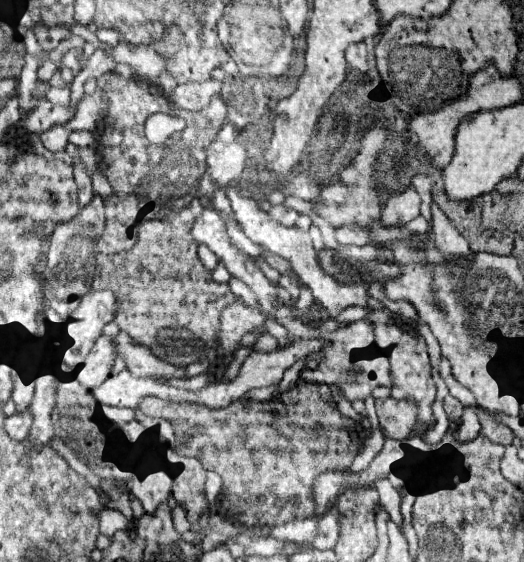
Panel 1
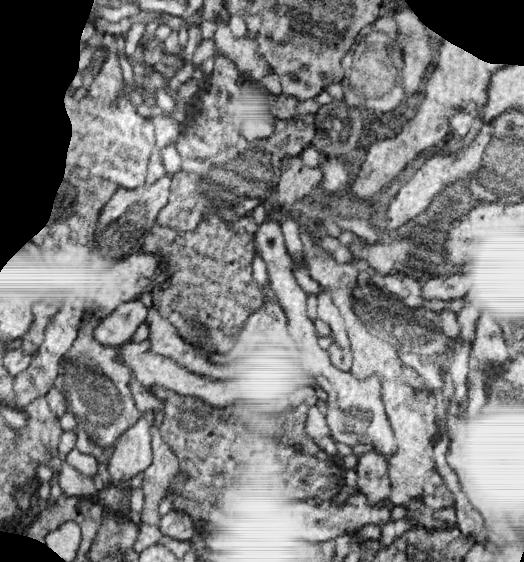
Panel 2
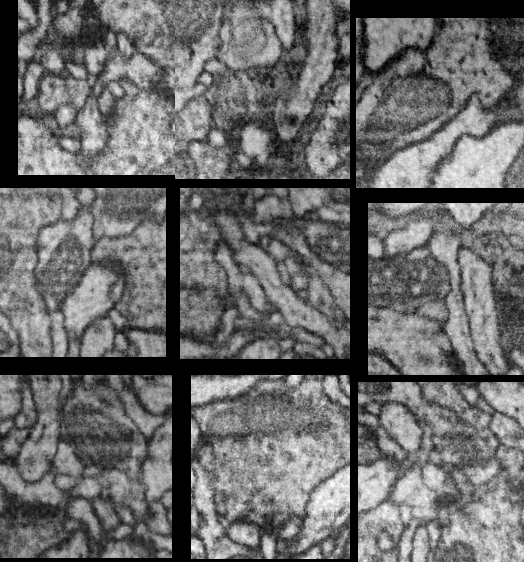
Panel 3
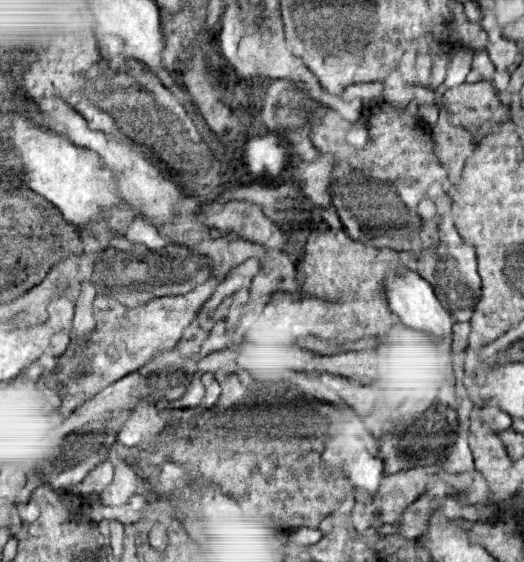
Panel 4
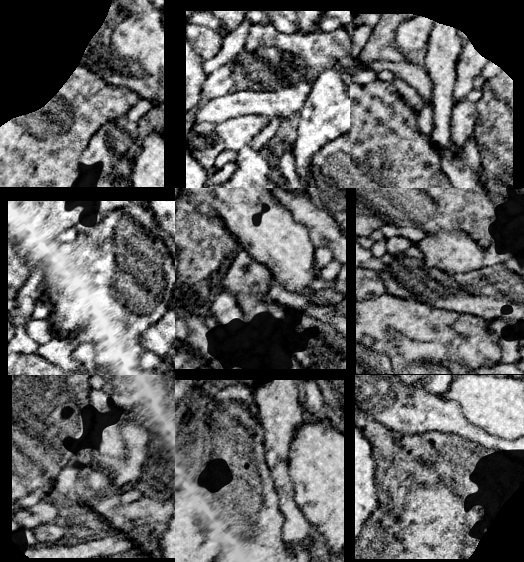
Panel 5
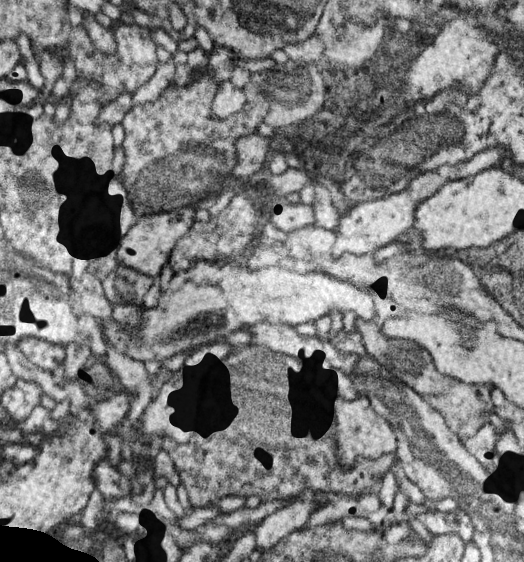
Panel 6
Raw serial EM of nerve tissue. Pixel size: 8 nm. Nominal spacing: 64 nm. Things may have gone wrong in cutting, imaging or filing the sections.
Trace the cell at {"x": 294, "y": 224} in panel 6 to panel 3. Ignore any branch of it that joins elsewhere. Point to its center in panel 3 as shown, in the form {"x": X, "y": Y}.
{"x": 271, "y": 207}

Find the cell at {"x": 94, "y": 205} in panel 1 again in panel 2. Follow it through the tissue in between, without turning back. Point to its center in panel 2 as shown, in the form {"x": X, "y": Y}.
{"x": 125, "y": 220}

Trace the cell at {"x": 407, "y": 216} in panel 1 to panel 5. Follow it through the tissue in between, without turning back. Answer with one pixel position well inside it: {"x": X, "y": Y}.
{"x": 315, "y": 402}

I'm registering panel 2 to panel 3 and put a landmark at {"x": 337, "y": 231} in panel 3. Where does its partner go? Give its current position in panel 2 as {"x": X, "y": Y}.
{"x": 377, "y": 297}

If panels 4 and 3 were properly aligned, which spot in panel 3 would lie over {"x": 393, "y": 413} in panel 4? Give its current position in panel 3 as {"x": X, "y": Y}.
{"x": 131, "y": 413}

